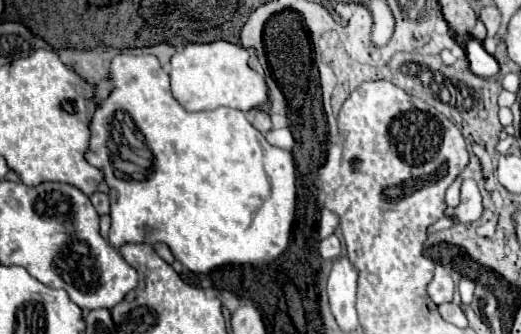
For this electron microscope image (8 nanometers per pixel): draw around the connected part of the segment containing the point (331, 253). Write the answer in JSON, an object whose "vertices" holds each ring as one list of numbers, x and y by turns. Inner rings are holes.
{"vertices":[[331,235,319,243,319,253,323,259,337,259,341,255,341,243,337,235]]}

